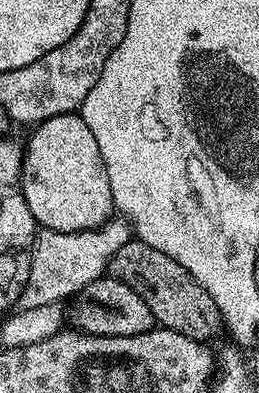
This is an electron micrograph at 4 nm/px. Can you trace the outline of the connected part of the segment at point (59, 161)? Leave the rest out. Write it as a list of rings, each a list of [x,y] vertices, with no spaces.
[[[78,113],[50,117],[44,122],[35,124],[32,136],[24,147],[24,170],[22,172],[22,194],[26,205],[30,205],[30,213],[41,228],[62,233],[75,231],[95,231],[97,227],[113,218],[112,194],[110,193],[110,177],[106,173],[106,165],[102,161],[102,153],[94,141],[94,133],[86,126],[86,121]]]

